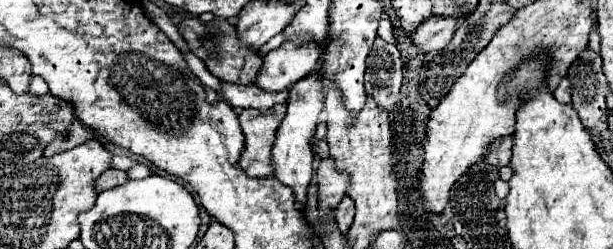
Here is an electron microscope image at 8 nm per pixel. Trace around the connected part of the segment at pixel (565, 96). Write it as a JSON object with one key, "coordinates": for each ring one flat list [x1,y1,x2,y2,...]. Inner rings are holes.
{"coordinates":[[562,78,558,88,554,90,554,98,562,104,570,104,570,80,568,78]]}

